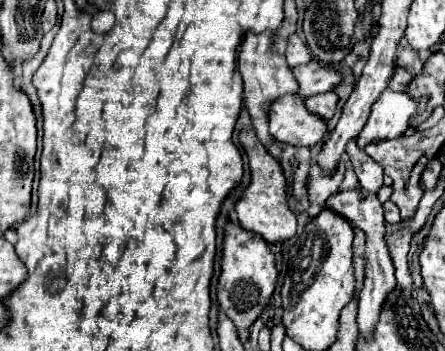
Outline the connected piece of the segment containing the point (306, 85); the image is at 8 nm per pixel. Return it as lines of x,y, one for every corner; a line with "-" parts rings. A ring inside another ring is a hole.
310,61
294,69
294,77
300,83
300,97
310,97
316,93
326,93
338,87
344,75
332,65
324,65
322,61

